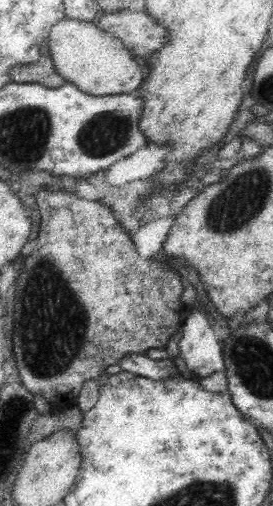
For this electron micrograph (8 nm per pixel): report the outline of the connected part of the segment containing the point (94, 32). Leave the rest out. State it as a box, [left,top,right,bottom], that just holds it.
[47,17,145,97]

